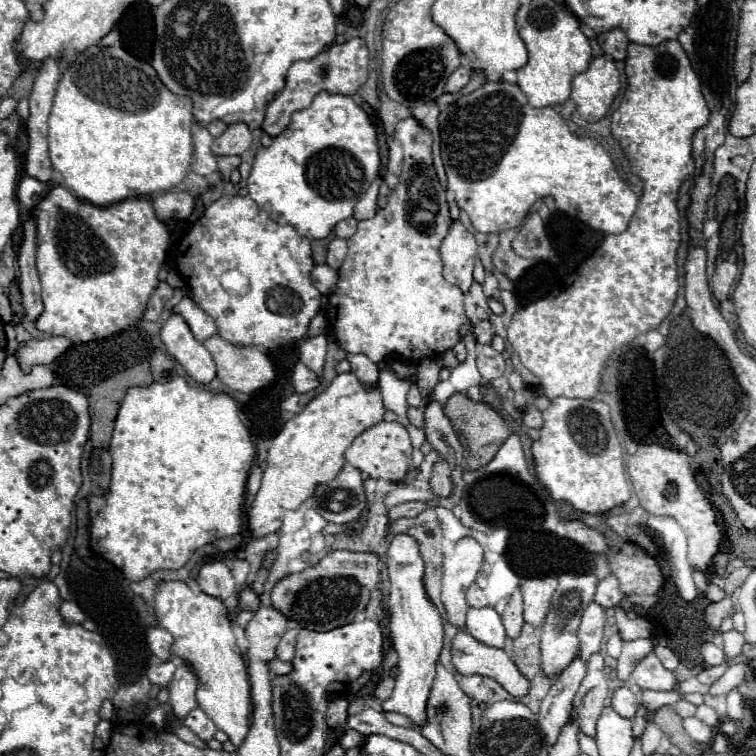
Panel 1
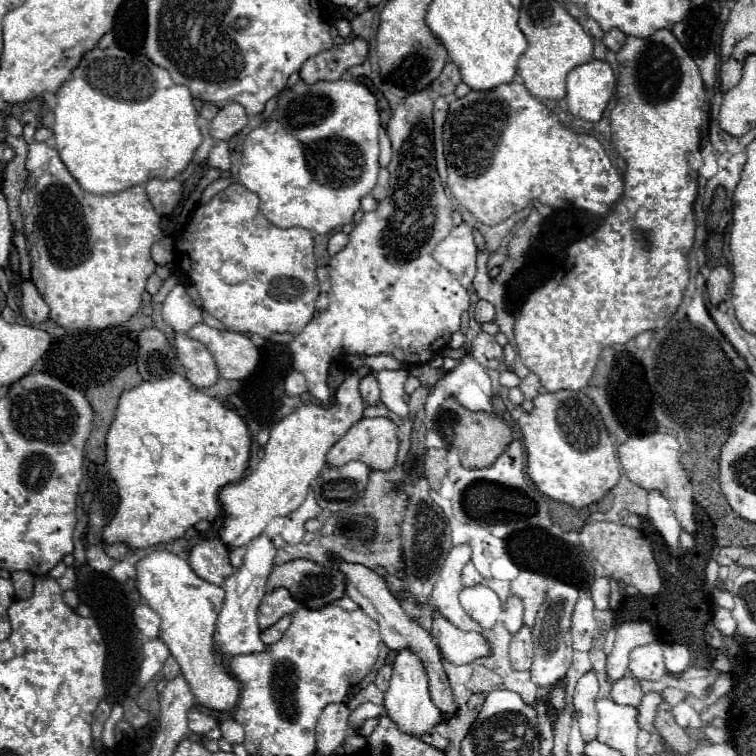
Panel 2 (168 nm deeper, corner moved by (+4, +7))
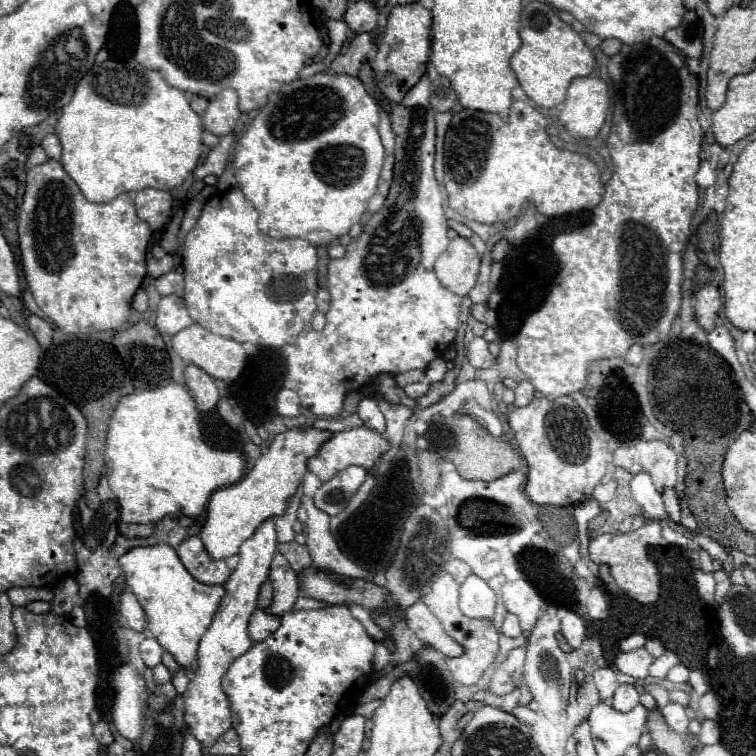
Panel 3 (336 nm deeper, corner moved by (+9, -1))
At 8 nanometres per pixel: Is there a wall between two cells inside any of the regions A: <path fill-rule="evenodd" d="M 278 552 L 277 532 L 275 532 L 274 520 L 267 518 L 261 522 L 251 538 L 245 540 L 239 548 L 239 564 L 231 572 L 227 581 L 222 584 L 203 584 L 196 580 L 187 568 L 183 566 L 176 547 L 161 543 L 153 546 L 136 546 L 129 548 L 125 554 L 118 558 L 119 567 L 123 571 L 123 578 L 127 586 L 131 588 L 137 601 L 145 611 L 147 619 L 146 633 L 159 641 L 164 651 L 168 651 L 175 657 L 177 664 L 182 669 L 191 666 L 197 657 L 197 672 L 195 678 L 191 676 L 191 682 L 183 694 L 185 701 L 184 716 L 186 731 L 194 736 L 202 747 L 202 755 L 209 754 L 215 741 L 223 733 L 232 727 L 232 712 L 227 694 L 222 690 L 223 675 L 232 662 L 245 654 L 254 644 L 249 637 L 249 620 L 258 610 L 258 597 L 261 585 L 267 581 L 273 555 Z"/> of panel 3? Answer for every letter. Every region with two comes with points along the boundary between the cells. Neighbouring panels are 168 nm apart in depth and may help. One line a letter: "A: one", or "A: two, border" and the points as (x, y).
A: two, border (224, 585), (225, 593), (216, 608), (212, 620), (198, 642), (196, 656)

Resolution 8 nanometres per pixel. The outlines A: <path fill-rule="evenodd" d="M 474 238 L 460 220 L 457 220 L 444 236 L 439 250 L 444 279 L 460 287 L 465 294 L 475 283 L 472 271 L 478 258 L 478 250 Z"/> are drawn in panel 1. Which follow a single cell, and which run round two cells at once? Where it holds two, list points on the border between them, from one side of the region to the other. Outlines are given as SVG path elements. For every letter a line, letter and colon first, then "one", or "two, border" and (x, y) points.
A: one

